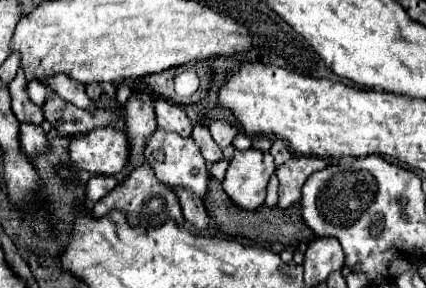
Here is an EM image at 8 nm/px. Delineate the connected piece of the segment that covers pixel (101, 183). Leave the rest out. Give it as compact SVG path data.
M90 177L88 179L88 183L86 183L86 189L84 189L84 197L86 197L86 201L92 205L92 203L96 203L98 199L102 199L104 195L108 195L112 189L114 189L114 185L118 185L118 181L114 179L114 177Z

